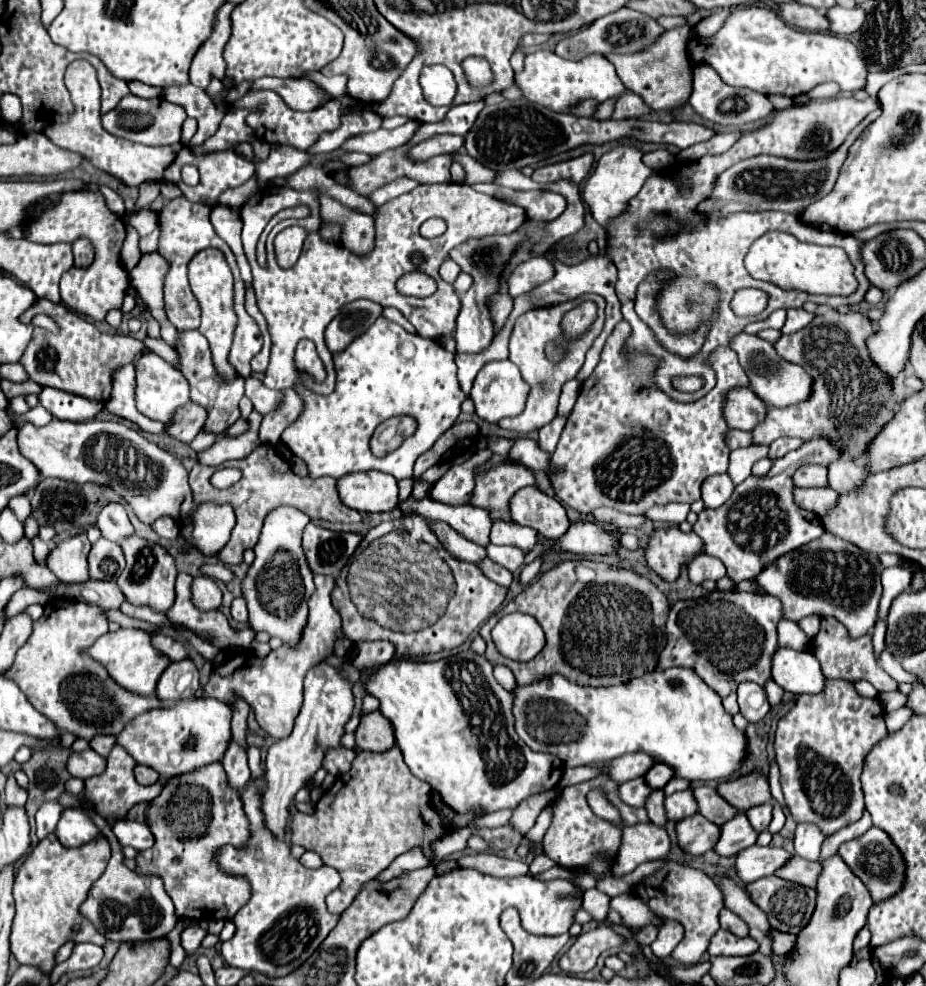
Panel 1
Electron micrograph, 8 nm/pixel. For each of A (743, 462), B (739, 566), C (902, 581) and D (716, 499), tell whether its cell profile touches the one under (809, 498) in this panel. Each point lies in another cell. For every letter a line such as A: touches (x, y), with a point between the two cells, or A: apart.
A: apart
B: touches (794, 498)
C: apart
D: apart

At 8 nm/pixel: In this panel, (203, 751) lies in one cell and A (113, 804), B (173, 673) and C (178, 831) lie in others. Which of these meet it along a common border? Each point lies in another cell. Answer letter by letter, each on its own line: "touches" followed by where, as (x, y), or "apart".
A: touches (128, 752)
B: touches (183, 699)
C: touches (194, 769)

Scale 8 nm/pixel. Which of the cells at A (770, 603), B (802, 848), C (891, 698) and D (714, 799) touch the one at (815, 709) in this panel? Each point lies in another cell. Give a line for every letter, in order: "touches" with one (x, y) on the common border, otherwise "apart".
A: apart
B: touches (813, 823)
C: touches (881, 704)
D: apart

